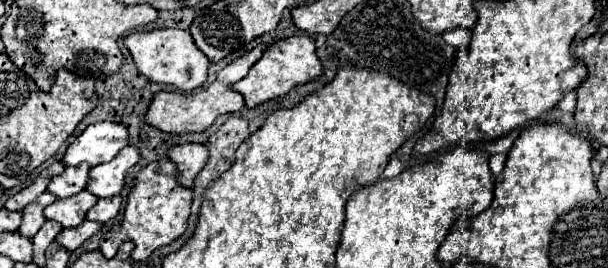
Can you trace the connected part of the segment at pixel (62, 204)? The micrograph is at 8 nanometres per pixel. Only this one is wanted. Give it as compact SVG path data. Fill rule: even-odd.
M82 190L80 194L74 194L72 198L56 200L48 208L44 208L44 216L48 220L60 222L64 228L74 228L80 222L84 222L86 212L96 204L96 196L88 190Z

